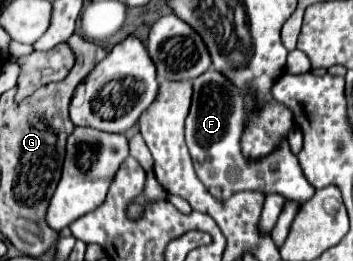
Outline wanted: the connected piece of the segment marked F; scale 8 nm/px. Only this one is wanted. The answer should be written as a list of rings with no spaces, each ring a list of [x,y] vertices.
[[[209,69],[203,77],[193,81],[193,103],[189,117],[185,121],[185,141],[193,157],[195,173],[207,191],[225,201],[237,191],[259,189],[263,193],[281,193],[285,199],[295,203],[305,203],[315,195],[315,189],[303,177],[297,157],[291,153],[287,141],[283,139],[275,151],[265,157],[249,159],[241,151],[241,137],[247,125],[247,117],[257,113],[257,95],[247,89],[243,91],[231,83],[223,73]]]

